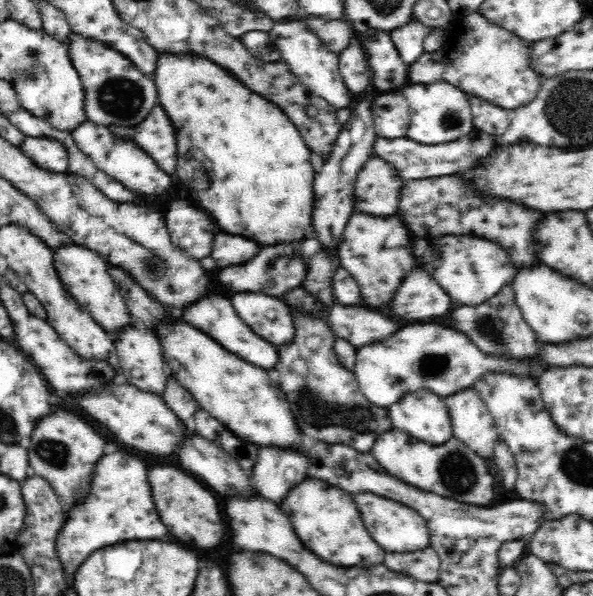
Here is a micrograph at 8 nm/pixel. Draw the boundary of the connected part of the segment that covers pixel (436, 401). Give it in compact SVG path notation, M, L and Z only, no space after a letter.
M428 388L414 396L400 399L388 407L394 428L430 445L444 445L453 437L453 430L444 397Z

